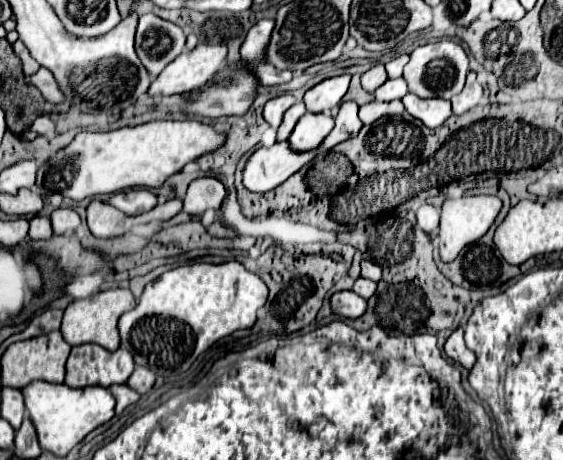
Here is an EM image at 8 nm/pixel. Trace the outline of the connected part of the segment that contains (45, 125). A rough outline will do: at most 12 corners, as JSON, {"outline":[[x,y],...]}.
{"outline":[[48,115],[34,119],[30,131],[36,135],[46,135],[54,131],[54,123]]}

